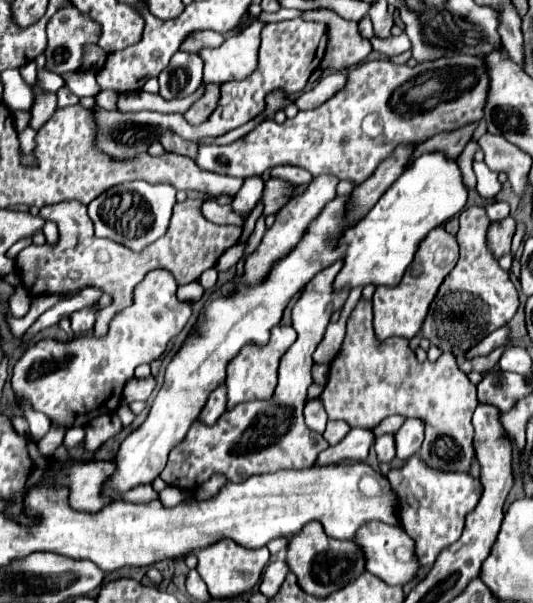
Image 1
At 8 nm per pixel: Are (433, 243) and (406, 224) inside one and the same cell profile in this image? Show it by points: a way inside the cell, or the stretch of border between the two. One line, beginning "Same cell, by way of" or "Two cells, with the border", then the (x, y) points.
Two cells, with the border (397, 285), (401, 282), (407, 267), (413, 262), (415, 253), (419, 250), (419, 245), (423, 242), (423, 239), (433, 229), (440, 226), (443, 227)

